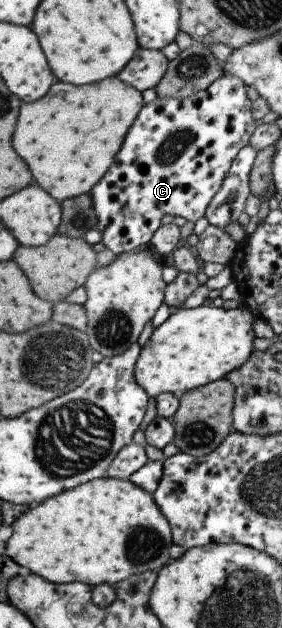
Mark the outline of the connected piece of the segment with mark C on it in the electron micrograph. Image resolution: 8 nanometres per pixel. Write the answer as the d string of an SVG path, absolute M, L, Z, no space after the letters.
M222 75L209 84L204 90L195 92L192 96L183 99L173 99L172 97L160 98L154 97L149 103L143 103L142 108L138 111L136 118L132 121L130 127L125 132L122 144L118 152L114 155L108 170L102 175L102 178L89 190L88 195L91 198L93 211L96 217L95 230L100 232L100 242L104 244L112 254L119 255L128 252L133 248L146 248L154 231L160 226L160 218L170 214L170 216L180 216L186 221L196 222L200 217L204 217L205 208L216 191L220 188L224 175L228 172L228 167L236 153L249 144L249 138L255 129L254 121L250 117L250 103L244 91L242 81L237 77Z

